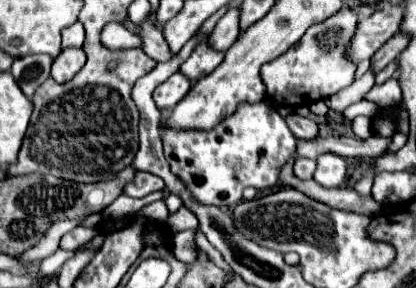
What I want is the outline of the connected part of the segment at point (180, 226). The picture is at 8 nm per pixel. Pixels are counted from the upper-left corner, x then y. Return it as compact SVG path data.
M182 205L174 215L168 217L168 229L172 233L184 231L184 229L198 229L198 219L196 219L196 215L188 207Z

